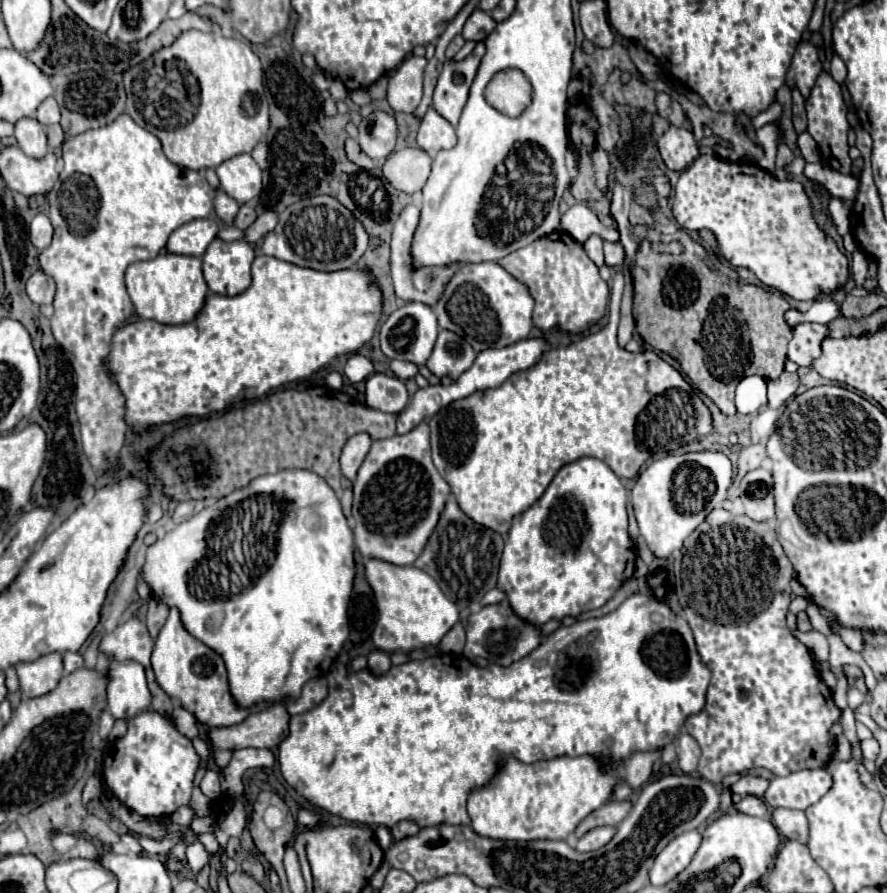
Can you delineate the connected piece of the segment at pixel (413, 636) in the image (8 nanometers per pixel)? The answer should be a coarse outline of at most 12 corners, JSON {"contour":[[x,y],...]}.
{"contour":[[367,560],[383,652],[437,646],[457,606],[415,566]]}

